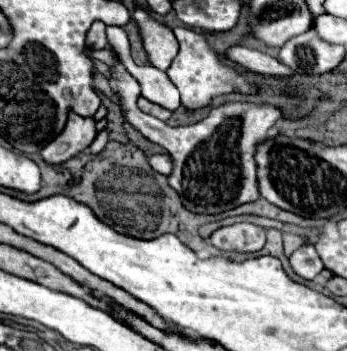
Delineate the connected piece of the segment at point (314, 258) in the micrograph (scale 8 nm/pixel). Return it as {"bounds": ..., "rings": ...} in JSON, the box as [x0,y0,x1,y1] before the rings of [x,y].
{"bounds":[289,244,323,280],"rings":[[[305,244],[299,250],[295,250],[293,256],[289,258],[289,262],[291,262],[293,272],[299,274],[303,280],[313,280],[323,270],[321,258],[317,256],[315,246],[311,246],[311,244]]]}

